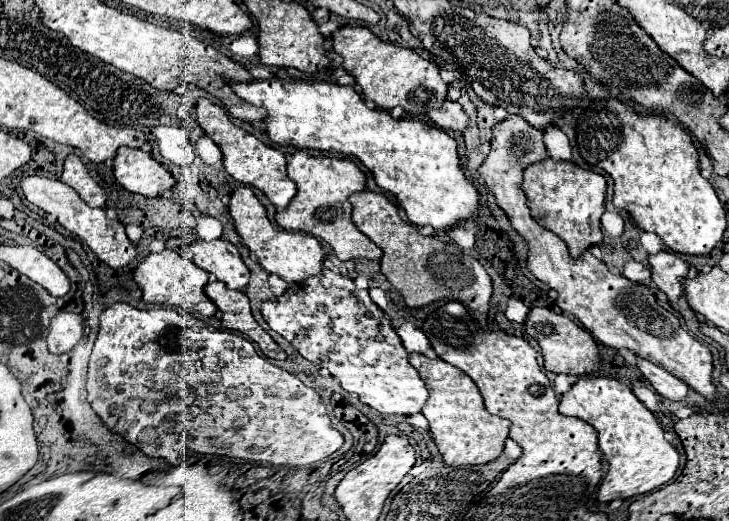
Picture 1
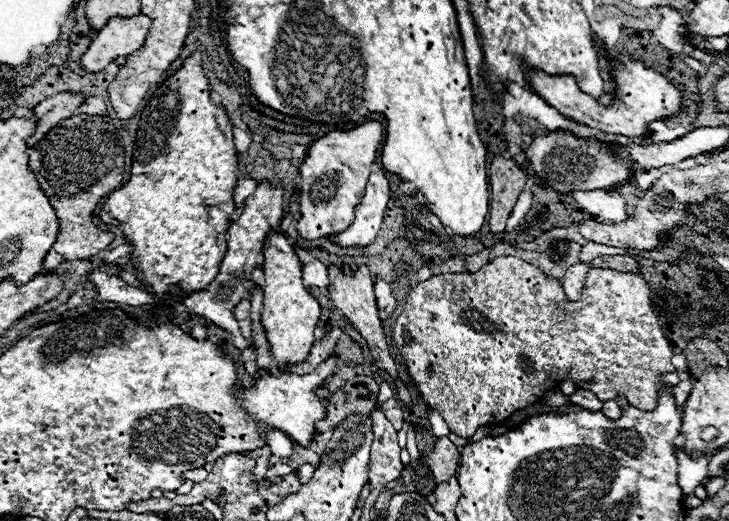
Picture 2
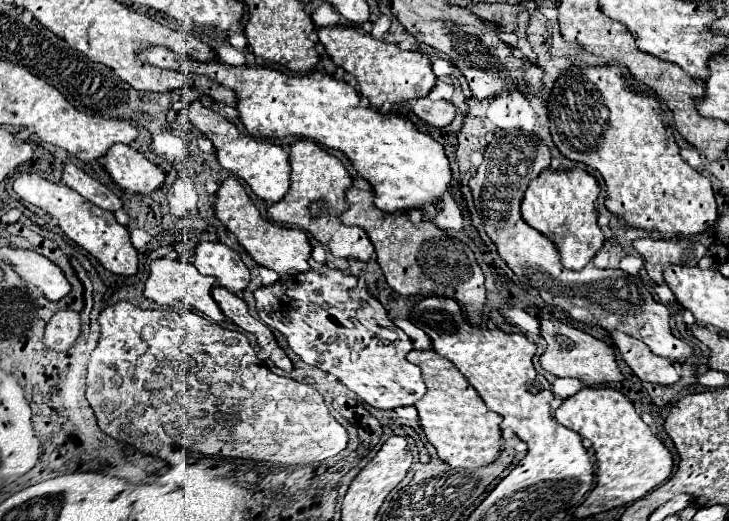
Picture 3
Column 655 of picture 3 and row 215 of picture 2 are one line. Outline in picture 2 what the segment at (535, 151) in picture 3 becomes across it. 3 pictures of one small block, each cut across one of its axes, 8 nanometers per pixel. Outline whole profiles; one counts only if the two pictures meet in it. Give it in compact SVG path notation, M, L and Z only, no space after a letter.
M370 120L348 132L330 132L308 146L308 154L300 164L300 182L294 188L300 194L300 218L296 224L300 238L312 242L348 228L348 224L354 220L354 206L364 194L370 166L374 164L382 140L382 124Z

